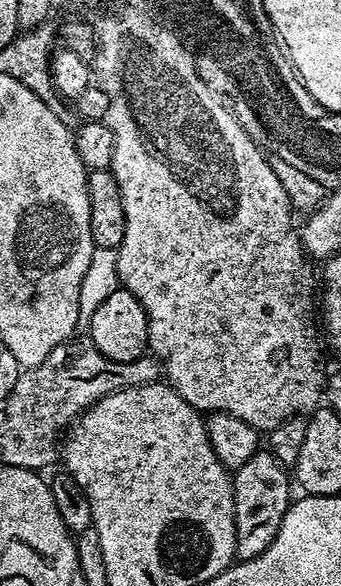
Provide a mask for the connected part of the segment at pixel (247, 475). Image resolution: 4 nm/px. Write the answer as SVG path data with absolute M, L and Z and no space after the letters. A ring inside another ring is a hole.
M261 449L250 457L250 461L246 461L246 465L235 468L231 481L236 518L236 559L253 559L272 544L282 525L282 517L293 502L294 495L288 492L290 475L271 451Z

